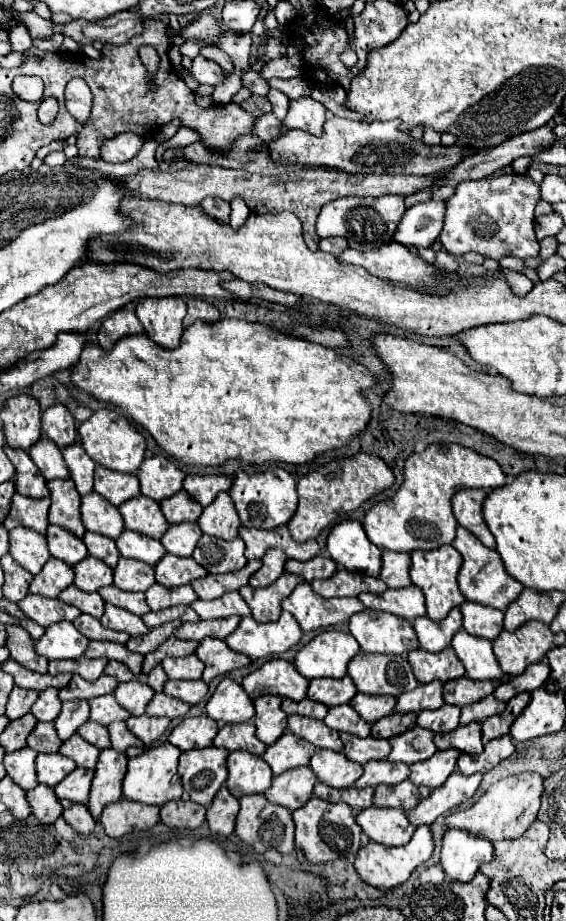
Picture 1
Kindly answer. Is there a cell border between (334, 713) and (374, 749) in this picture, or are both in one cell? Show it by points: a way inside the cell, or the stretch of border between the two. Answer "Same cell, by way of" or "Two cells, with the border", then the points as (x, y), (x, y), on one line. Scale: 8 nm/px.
Two cells, with the border (340, 733), (348, 732), (353, 734), (353, 736), (358, 736), (359, 738), (367, 738), (367, 736), (370, 735)

